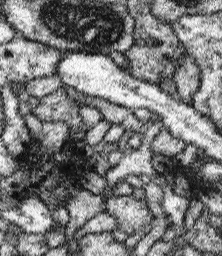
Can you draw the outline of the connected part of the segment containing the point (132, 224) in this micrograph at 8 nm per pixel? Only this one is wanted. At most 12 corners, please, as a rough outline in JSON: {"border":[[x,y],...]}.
{"border":[[131,195],[104,200],[103,211],[131,235],[152,221],[145,200]]}

